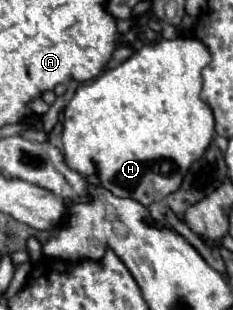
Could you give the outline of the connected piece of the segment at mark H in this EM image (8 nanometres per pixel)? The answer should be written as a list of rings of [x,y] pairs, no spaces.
[[[196,37],[162,39],[134,51],[124,63],[104,71],[88,85],[80,85],[72,101],[64,109],[64,155],[68,167],[82,173],[90,183],[102,185],[118,197],[132,197],[142,205],[162,201],[174,193],[188,167],[204,155],[214,139],[212,109],[200,97],[200,71],[210,63],[212,55]]]

